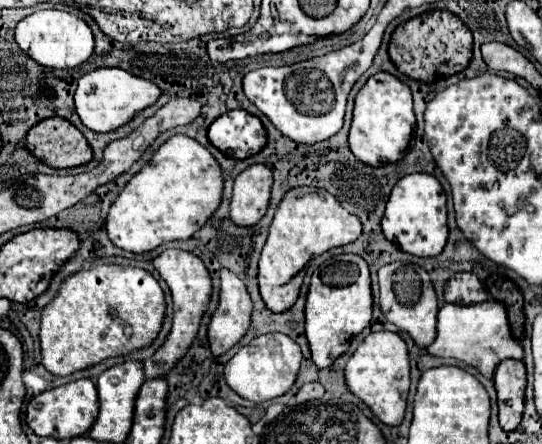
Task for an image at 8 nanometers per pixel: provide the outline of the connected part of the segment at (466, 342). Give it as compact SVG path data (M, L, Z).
M483 301L477 305L451 305L445 303L437 315L437 339L427 347L429 355L455 357L473 365L485 379L493 379L495 367L503 359L523 359L523 347L511 337L507 311L497 301Z

